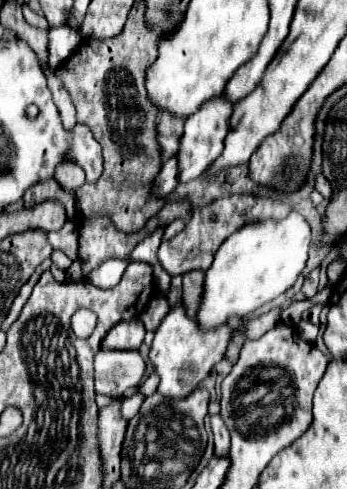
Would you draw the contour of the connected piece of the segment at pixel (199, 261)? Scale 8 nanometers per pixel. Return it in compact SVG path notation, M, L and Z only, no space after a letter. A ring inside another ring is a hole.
M252 194L222 196L202 208L196 208L192 212L192 218L186 224L186 228L180 234L176 234L174 238L160 244L158 262L170 276L182 276L192 270L208 270L220 244L230 234L240 230L242 224L254 222L254 220L266 220L266 218L274 218L274 220L286 218L286 214L290 214L290 210L292 210L290 204L286 204L282 200L274 200L274 198L260 198L260 196L252 196Z

